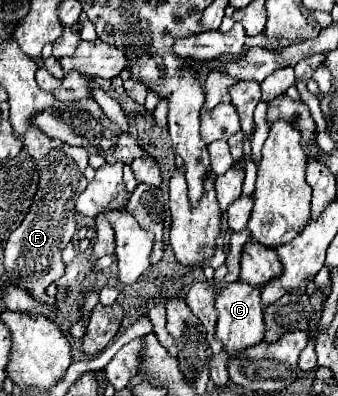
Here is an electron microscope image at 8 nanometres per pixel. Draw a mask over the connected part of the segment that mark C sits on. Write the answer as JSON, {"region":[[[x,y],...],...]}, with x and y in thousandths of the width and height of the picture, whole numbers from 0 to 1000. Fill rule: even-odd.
{"region":[[[695,710],[648,740],[636,775],[648,785],[636,851],[654,866],[666,866],[666,891],[678,902],[695,902],[701,891],[713,891],[713,886],[725,886],[725,881],[778,861],[784,821],[778,821],[778,780],[772,780],[772,755],[766,755],[766,730],[760,725],[743,725],[719,710]]]}

